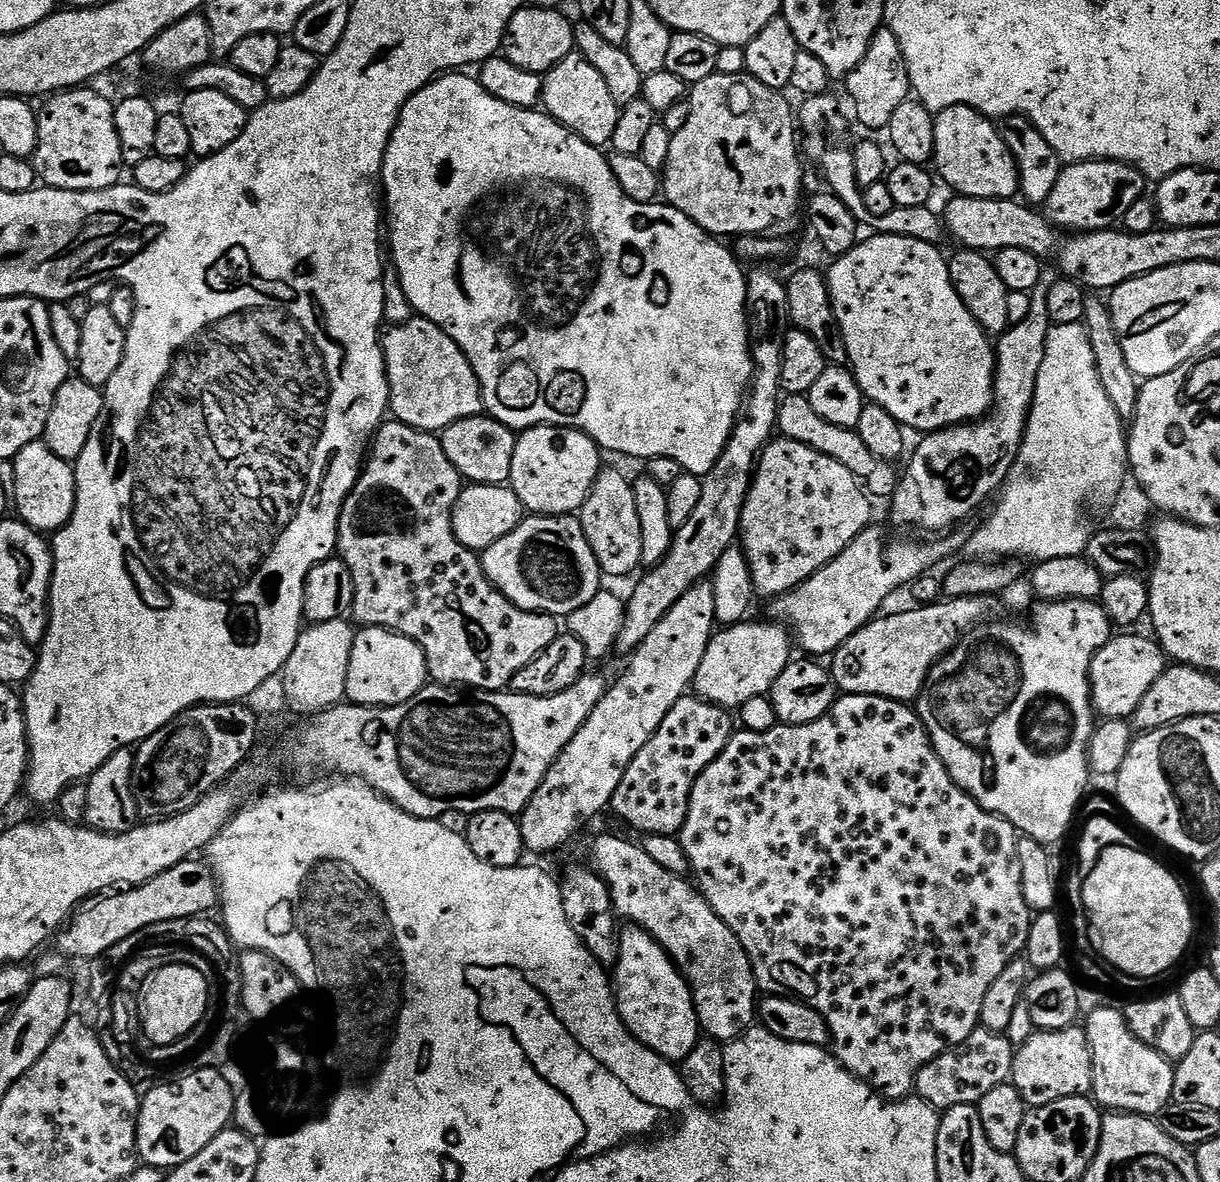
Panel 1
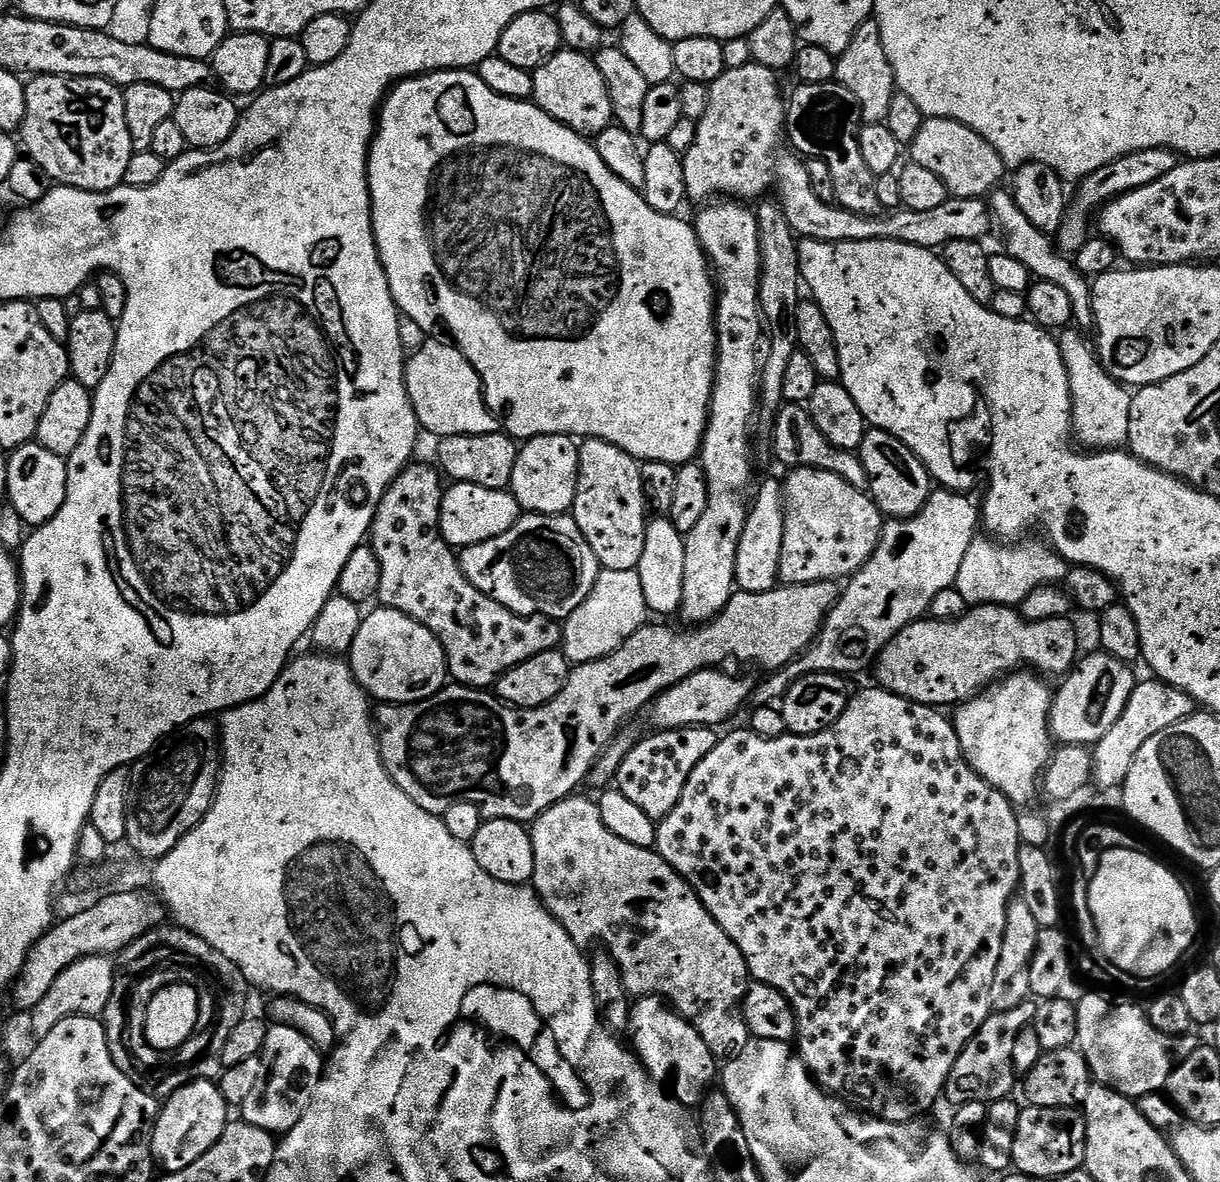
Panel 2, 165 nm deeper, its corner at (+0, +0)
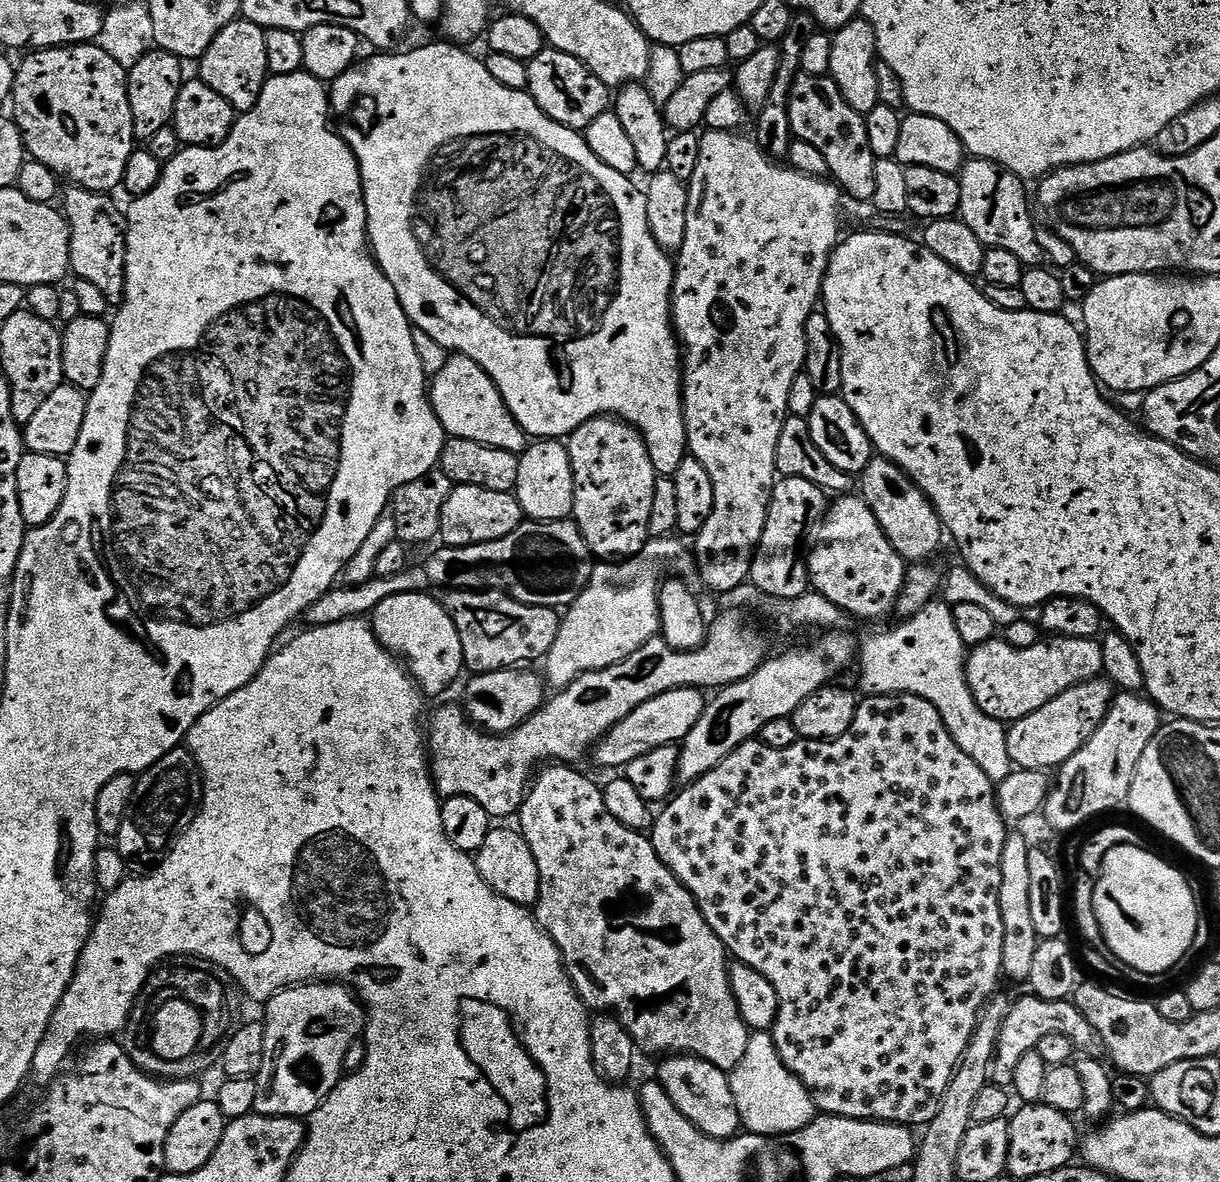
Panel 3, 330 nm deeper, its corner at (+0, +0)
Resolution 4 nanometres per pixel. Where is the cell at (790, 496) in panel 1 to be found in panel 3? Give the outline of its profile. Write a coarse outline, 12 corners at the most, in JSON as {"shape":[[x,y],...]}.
{"shape":[[863,496],[833,499],[811,587],[857,621],[895,613],[906,562]]}

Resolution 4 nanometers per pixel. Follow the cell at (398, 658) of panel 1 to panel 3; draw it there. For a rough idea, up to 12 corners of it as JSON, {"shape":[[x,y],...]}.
{"shape":[[417,590],[370,613],[380,645],[423,695],[465,671],[462,638],[437,597]]}

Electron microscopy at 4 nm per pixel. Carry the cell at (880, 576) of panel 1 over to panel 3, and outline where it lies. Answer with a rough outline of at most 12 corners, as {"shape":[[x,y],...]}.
{"shape":[[740,610],[679,652],[657,638],[559,689],[507,734],[448,704],[426,724],[441,797],[515,817],[638,706],[769,659]]}

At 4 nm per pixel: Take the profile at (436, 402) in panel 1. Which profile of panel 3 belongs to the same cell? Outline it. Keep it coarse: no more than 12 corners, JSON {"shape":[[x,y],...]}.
{"shape":[[482,366],[431,377],[449,437],[517,454],[530,443]]}

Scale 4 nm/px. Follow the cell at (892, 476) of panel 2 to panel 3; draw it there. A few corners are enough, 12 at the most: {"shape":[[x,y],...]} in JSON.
{"shape":[[885,456],[858,492],[909,565],[946,540],[936,507]]}

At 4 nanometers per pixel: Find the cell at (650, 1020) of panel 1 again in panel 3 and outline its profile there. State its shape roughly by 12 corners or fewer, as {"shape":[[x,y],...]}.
{"shape":[[697,1056],[661,1059],[658,1083],[704,1136],[741,1131],[729,1073]]}

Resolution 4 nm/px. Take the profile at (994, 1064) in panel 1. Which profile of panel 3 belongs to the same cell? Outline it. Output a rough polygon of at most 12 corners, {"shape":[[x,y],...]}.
{"shape":[[1071,999],[1011,1001],[996,1039],[991,1083],[1007,1089],[1022,1054],[1050,1034],[1101,1051]]}

